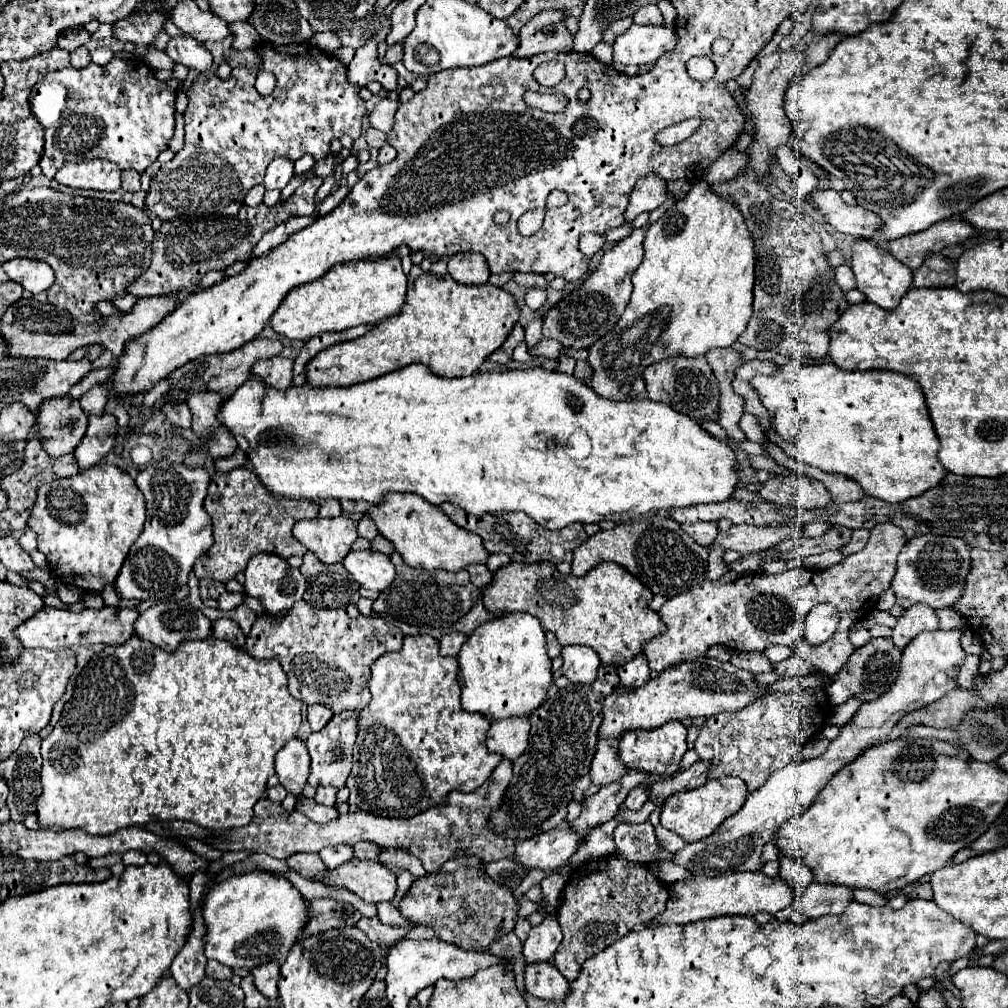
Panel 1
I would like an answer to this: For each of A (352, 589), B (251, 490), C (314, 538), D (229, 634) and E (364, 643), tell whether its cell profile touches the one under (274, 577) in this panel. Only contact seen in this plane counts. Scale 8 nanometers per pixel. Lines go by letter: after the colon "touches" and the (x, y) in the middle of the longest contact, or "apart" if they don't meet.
A: touches (305, 582)
B: touches (264, 552)
C: apart
D: apart
E: touches (294, 604)

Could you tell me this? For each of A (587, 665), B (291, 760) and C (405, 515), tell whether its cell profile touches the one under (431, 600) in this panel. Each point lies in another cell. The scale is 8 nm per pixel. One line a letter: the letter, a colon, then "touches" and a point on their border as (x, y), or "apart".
A: apart
B: apart
C: touches (424, 568)

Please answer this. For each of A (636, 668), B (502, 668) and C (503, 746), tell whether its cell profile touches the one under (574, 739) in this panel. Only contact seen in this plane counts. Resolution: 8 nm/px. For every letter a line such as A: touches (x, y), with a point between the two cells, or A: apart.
A: touches (618, 676)
B: touches (538, 708)
C: touches (528, 740)

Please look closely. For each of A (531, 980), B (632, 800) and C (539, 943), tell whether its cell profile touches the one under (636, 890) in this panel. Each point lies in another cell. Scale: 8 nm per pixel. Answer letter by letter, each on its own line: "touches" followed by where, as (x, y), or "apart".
A: touches (560, 972)
B: apart
C: touches (561, 936)

